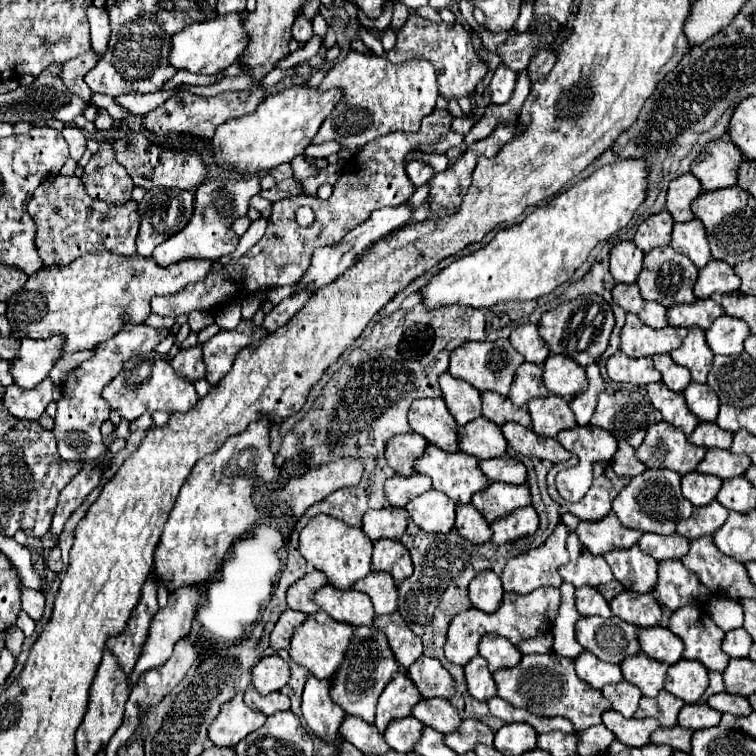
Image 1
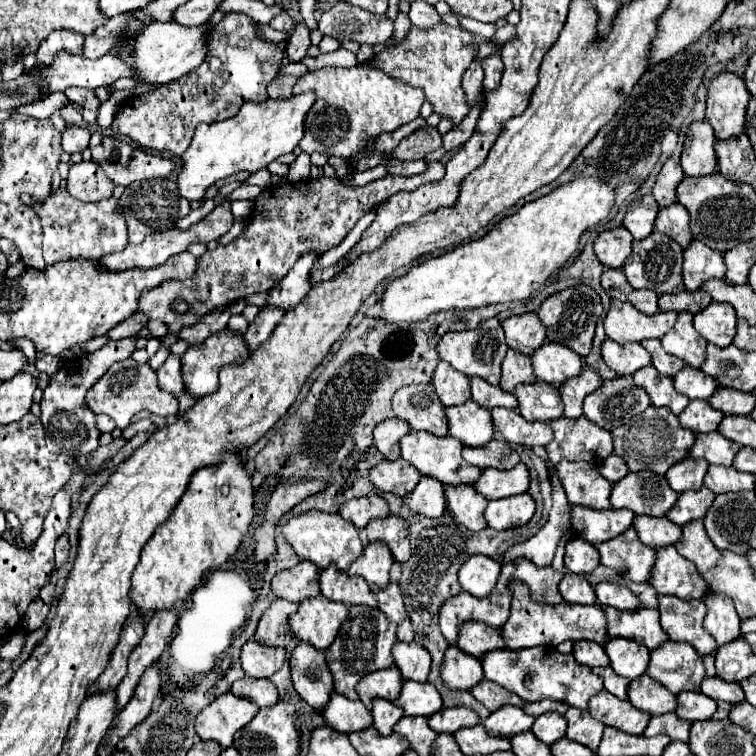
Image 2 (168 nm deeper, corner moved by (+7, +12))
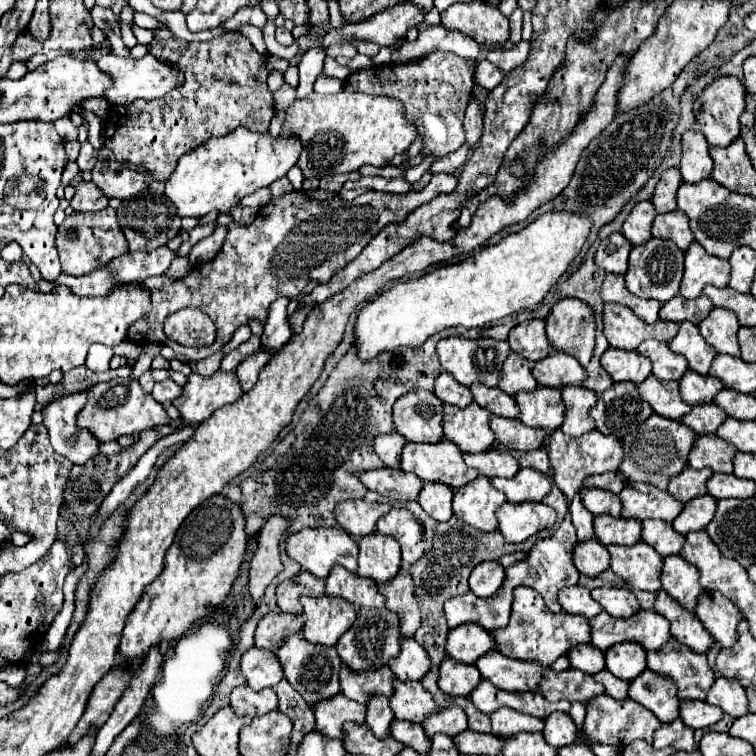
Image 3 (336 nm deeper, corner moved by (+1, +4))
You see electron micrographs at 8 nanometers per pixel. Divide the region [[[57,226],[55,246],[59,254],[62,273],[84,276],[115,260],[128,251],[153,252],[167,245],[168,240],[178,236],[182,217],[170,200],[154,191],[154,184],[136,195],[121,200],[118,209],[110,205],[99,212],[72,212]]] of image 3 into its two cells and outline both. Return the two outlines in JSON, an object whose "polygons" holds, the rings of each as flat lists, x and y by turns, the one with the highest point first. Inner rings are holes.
{"polygons":[[[151,182,145,190,121,200,116,212,118,224,124,231,130,252,153,252,156,248,167,245,168,240,179,235,182,226,182,217,179,216,178,209,171,204,170,200,157,195]],[[110,205,99,212,72,212,65,219,64,223,57,226,55,237,62,273,84,276,128,253,129,245,118,224,116,209]]]}

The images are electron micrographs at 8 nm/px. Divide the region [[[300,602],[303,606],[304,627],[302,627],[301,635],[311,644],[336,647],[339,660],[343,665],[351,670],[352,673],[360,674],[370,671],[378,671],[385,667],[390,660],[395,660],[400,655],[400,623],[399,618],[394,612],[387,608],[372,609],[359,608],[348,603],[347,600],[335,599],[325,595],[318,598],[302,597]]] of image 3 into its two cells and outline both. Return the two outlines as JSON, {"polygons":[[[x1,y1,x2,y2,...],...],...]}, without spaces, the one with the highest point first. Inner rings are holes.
{"polygons":[[[325,595,302,597,304,627,301,635,311,644,335,647,356,620,357,609,347,600]],[[362,607,357,609,356,620,350,629,340,636,335,647,343,665,352,673,360,674,378,671,390,663,390,660,395,660,400,655,400,642,400,623,394,612,387,610,386,607,380,609]]]}

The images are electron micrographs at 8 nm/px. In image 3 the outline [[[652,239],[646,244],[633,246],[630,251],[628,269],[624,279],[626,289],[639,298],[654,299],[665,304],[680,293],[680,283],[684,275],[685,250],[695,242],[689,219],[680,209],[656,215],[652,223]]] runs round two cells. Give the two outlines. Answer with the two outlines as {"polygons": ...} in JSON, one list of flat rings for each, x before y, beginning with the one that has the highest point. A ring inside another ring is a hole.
{"polygons":[[[680,209,656,215,652,223,652,236,661,240,671,240,683,251,688,250,690,244,695,242,688,216]],[[652,237,646,244,633,246,630,251,628,269,624,275,626,289,639,298,654,299,665,304,679,296,684,268,685,251,680,250,671,240]]]}

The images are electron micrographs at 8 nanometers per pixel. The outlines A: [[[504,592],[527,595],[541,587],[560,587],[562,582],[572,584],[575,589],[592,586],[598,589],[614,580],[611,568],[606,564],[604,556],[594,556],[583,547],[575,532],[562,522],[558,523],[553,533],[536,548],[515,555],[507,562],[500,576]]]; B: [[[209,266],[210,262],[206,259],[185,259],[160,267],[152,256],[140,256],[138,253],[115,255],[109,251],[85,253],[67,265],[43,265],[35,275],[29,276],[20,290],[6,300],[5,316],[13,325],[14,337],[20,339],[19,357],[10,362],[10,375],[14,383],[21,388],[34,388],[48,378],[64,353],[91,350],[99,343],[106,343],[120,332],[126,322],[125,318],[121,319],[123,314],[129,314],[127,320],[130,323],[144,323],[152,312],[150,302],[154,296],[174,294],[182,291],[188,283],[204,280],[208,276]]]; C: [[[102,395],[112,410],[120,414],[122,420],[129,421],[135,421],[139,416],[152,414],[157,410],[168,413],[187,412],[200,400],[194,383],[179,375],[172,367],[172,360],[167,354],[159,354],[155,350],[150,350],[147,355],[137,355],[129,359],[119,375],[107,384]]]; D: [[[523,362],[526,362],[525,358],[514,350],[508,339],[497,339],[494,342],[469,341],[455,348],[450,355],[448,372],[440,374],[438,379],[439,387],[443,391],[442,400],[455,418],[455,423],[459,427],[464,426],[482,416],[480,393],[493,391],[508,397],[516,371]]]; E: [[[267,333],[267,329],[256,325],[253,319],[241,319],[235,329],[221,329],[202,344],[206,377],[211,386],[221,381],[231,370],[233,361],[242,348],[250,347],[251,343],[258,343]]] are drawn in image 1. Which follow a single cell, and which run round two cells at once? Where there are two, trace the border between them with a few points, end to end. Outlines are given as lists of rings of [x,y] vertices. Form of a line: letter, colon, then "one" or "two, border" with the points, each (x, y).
A: two, border (570, 531), (565, 541), (568, 559), (558, 569), (559, 575), (564, 580)
B: two, border (20, 339), (24, 336), (43, 338), (61, 334), (64, 339), (64, 352)
C: one
D: two, border (448, 370), (452, 375), (462, 380), (464, 379), (479, 393)
E: one

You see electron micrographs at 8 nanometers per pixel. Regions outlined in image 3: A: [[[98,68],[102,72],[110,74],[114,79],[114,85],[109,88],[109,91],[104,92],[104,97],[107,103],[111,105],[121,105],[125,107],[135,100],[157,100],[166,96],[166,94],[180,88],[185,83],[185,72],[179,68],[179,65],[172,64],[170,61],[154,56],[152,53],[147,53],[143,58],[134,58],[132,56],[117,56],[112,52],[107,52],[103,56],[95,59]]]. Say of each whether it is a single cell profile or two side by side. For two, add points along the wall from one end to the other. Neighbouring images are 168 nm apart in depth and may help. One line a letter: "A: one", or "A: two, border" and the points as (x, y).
A: one

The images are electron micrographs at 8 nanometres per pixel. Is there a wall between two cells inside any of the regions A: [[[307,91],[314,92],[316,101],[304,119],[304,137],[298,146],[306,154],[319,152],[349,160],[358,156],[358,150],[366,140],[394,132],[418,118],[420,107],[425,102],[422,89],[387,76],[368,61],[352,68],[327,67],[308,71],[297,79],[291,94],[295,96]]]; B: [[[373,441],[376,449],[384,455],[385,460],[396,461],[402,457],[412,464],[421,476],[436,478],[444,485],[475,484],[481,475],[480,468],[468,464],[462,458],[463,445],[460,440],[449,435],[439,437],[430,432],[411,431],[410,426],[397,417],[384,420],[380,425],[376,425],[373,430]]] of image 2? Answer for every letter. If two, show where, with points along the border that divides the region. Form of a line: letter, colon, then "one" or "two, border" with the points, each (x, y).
A: one
B: two, border (411, 431), (398, 442), (400, 457)

